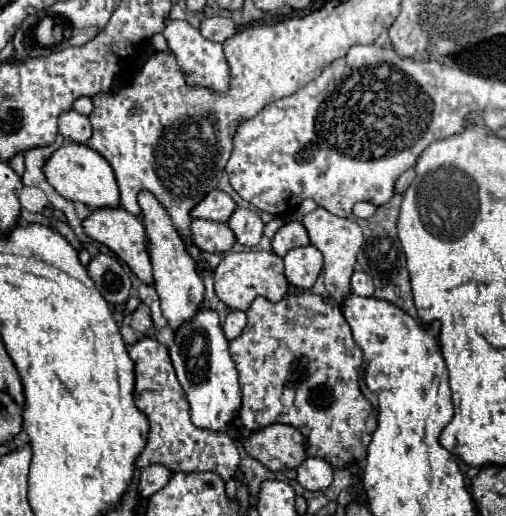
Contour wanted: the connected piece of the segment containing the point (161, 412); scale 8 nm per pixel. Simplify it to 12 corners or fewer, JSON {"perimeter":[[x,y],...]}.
{"perimeter":[[129,347],[135,407],[149,435],[135,467],[213,471],[239,451],[225,431],[191,423],[167,347]]}

